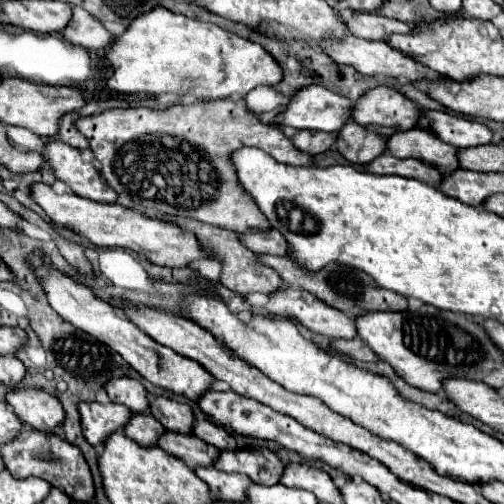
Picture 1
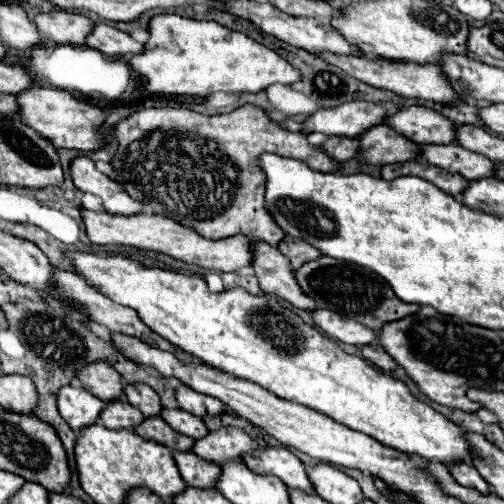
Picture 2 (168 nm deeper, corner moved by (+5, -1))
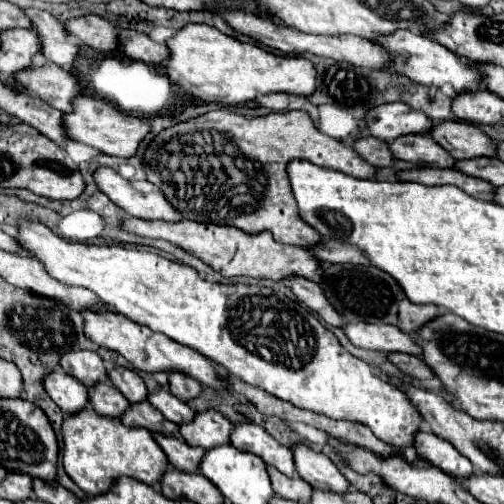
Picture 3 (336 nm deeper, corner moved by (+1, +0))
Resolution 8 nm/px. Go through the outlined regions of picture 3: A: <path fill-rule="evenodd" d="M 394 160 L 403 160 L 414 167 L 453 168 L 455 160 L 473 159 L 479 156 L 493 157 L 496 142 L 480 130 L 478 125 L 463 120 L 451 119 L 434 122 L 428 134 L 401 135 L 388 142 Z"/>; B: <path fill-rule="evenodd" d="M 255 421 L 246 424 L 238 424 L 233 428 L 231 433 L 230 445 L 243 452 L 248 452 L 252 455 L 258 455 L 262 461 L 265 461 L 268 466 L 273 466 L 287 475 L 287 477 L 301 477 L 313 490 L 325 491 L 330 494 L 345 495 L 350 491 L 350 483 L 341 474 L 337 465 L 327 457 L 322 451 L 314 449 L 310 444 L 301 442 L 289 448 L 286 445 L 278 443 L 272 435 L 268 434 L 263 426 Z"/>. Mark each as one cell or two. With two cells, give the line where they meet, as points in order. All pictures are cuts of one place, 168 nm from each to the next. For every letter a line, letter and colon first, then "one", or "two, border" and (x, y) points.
A: two, border (427, 134), (441, 147), (454, 160)
B: two, border (292, 448), (294, 467), (298, 475)

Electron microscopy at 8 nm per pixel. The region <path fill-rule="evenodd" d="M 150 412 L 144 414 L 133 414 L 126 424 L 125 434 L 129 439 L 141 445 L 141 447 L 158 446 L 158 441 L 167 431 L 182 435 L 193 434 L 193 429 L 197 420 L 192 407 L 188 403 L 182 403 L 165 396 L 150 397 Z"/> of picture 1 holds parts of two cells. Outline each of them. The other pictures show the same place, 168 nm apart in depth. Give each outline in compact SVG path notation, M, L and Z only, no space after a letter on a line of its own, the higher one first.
M165 396L150 397L151 415L167 427L167 431L182 435L193 434L197 420L192 407L188 403L182 403Z
M151 412L133 414L133 419L130 419L125 428L126 436L141 447L158 446L158 441L166 432L167 427L163 427Z

